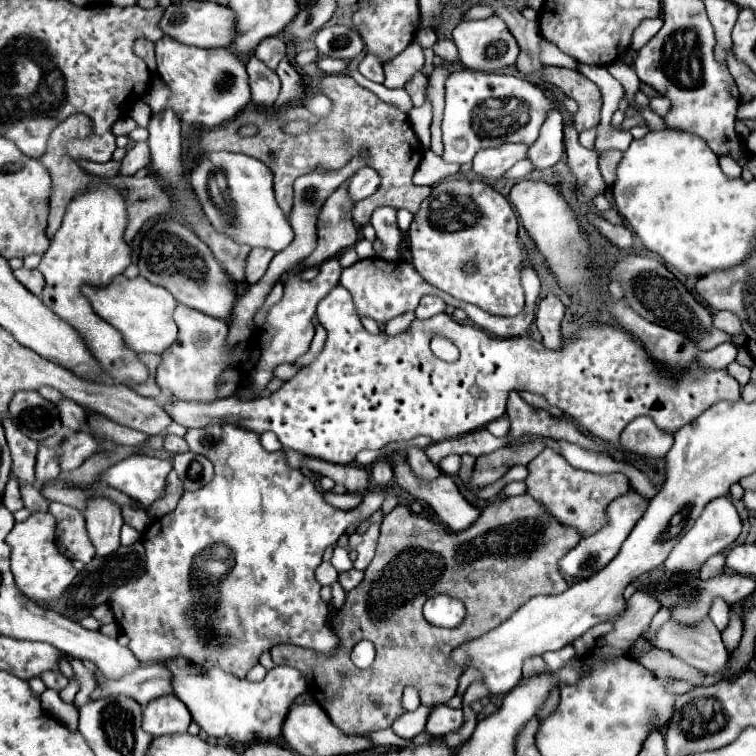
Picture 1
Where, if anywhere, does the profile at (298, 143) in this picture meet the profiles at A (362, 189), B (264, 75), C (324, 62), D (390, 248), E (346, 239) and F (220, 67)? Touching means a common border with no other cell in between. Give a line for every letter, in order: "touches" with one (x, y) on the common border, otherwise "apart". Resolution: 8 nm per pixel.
A: touches (377, 176)
B: touches (261, 105)
C: touches (334, 73)
D: touches (381, 207)
E: touches (352, 217)
F: touches (226, 120)

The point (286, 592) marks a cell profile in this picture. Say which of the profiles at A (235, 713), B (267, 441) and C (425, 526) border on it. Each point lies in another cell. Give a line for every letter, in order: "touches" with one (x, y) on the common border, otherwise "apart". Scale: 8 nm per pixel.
A: touches (204, 665)
B: touches (265, 448)
C: touches (309, 648)

